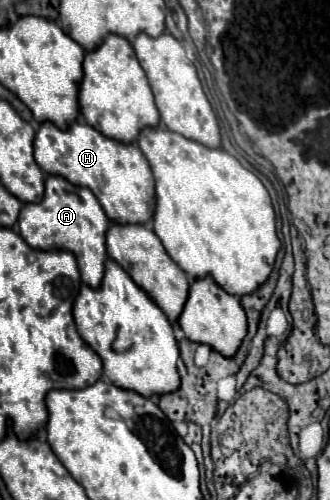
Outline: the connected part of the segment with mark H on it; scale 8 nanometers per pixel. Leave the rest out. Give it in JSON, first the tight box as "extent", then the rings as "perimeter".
{"extent":[35,121,155,225],"perimeter":[[[75,121],[67,131],[43,123],[35,135],[35,159],[47,175],[59,175],[71,185],[91,189],[113,223],[143,225],[153,219],[155,183],[151,167],[135,143],[109,139],[83,121]]]}

